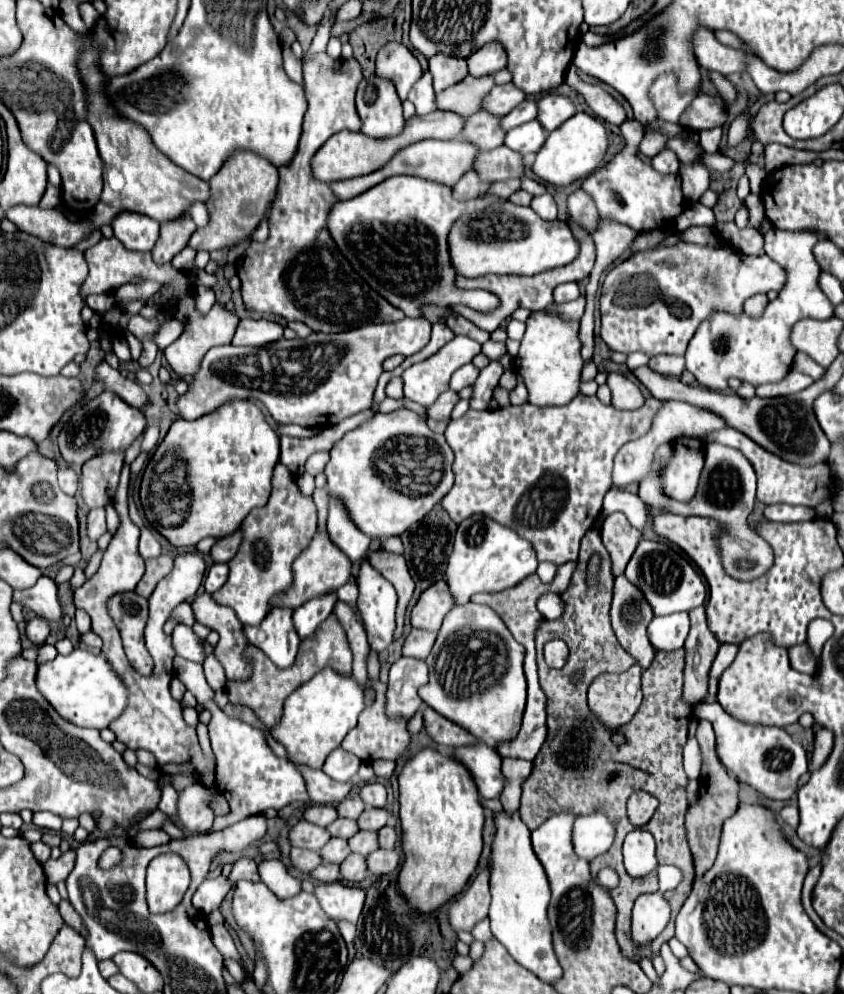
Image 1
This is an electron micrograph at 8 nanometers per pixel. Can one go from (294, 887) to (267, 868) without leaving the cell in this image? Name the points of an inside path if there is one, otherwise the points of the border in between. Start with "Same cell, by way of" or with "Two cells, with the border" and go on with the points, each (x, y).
Same cell, by way of (281, 880)

